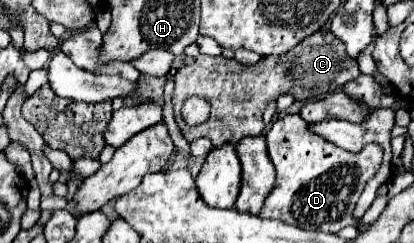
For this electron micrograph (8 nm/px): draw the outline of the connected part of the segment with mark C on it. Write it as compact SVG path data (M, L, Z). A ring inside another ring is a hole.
M326 29L304 39L304 43L298 43L288 55L262 57L256 65L250 65L250 67L238 63L236 59L198 55L194 63L186 63L174 75L174 93L172 93L174 119L180 133L184 135L188 143L200 137L206 137L214 143L214 147L220 147L226 143L236 145L244 137L262 133L264 129L262 111L270 101L276 101L280 95L292 93L296 101L316 99L336 89L342 89L344 83L348 83L350 79L356 79L358 75L360 75L360 69L356 59L348 57L340 39L336 39L336 35L332 35ZM190 95L200 95L208 99L212 105L210 119L198 127L186 125L180 115L180 109Z

